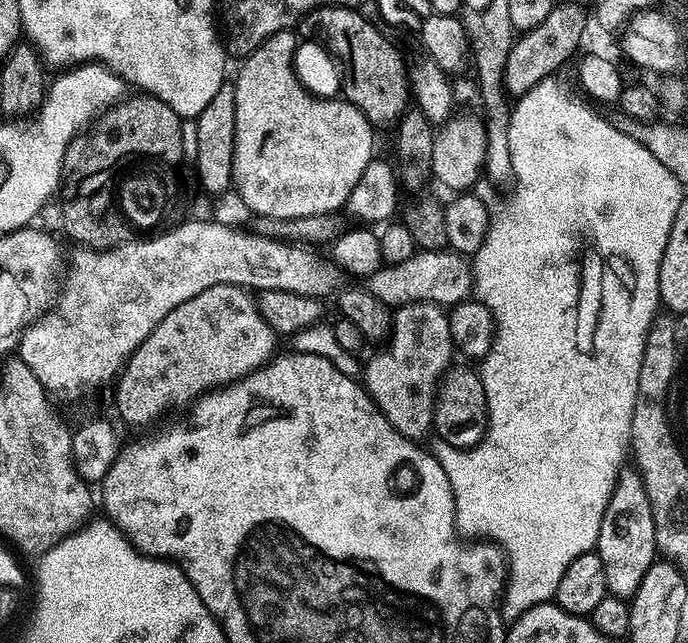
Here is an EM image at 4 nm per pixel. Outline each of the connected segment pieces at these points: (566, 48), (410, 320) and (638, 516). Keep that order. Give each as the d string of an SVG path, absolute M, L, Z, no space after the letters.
M564 4L561 6L554 6L550 10L550 14L546 14L546 22L542 22L542 26L534 26L534 30L530 30L529 32L523 33L519 38L516 38L512 43L512 49L509 52L509 56L506 58L506 66L504 70L504 80L503 80L503 86L504 91L507 93L509 97L512 98L519 98L524 95L524 93L529 92L535 86L536 84L541 84L542 81L555 77L557 75L556 71L559 70L560 67L563 66L564 63L567 62L568 59L571 58L572 55L575 57L577 55L576 47L579 46L580 43L584 40L584 31L587 30L589 24L590 28L590 16L588 13L588 16L586 13L584 13L584 8L580 4Z
M401 304L392 314L392 334L385 352L372 356L362 368L362 383L380 412L408 439L419 441L432 428L432 410L436 400L436 386L453 363L454 349L450 338L448 313L439 304Z
M621 471L616 480L616 488L612 491L612 497L608 499L608 505L602 514L594 551L602 558L602 570L606 570L609 593L613 596L633 597L646 572L658 560L654 514L650 510L650 498L646 498L646 486L639 472Z

